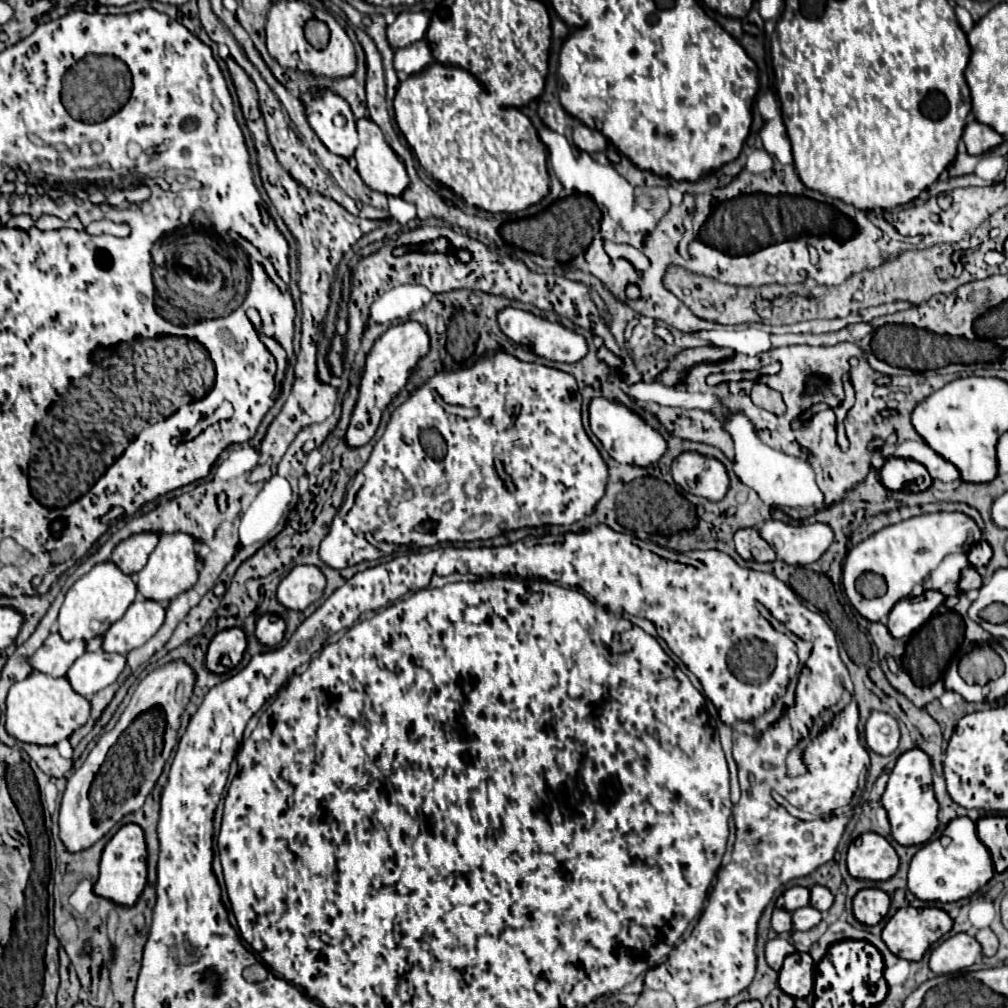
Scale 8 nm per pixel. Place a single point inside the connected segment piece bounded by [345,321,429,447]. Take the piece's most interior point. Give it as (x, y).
(396, 352)

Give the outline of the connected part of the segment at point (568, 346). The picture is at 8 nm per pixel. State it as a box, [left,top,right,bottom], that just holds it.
[497,307,589,363]

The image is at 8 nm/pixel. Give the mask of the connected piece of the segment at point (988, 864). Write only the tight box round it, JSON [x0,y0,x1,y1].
[909,817,993,903]

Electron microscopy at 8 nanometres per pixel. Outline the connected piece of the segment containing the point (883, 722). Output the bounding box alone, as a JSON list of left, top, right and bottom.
[865,711,899,755]

